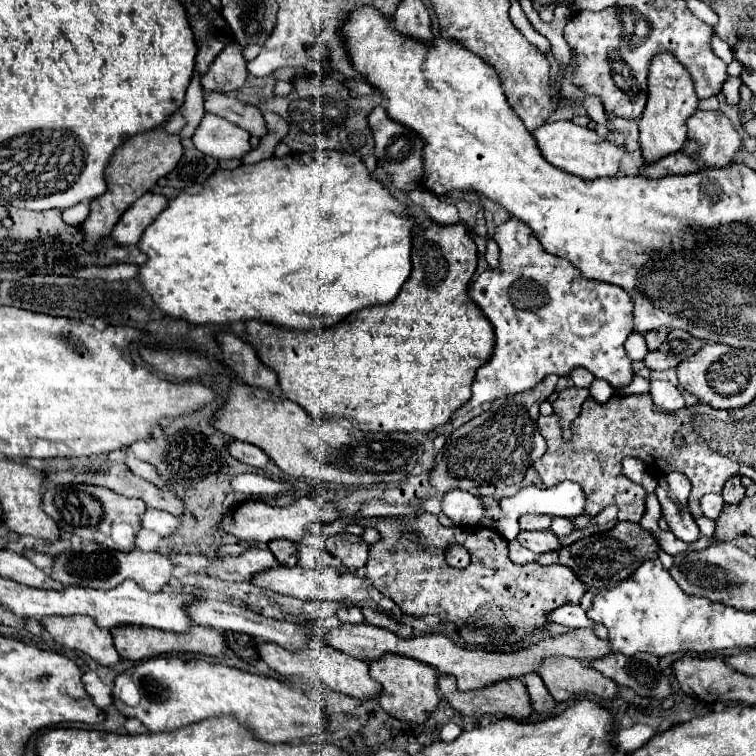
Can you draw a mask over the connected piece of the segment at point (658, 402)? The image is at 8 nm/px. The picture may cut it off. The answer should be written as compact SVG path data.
M650 381L650 395L654 405L664 411L676 411L684 407L682 393L668 381Z

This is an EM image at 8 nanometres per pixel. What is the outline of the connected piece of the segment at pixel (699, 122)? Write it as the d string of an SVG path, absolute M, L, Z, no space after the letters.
M696 111L688 119L688 139L698 145L706 167L726 167L744 149L738 131L722 111Z

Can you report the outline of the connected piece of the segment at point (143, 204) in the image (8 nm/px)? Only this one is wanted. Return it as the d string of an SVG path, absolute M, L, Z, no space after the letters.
M146 193L138 201L134 201L126 213L120 217L120 221L112 229L112 239L118 245L136 245L140 241L142 231L154 221L154 217L168 205L168 199L164 195Z

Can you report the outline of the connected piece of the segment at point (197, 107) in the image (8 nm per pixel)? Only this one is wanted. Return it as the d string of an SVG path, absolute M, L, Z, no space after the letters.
M194 73L190 85L188 85L188 91L186 91L186 101L182 105L182 113L186 115L188 123L186 127L180 131L180 137L192 137L194 135L194 129L198 127L200 119L204 117L204 89L202 89L202 83L200 83L200 75Z

